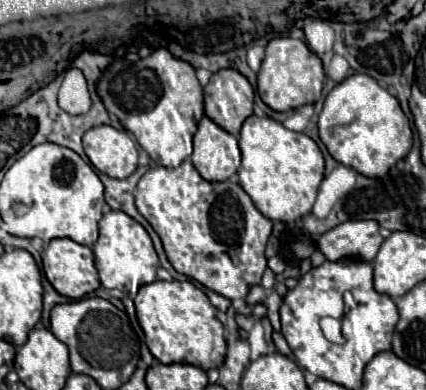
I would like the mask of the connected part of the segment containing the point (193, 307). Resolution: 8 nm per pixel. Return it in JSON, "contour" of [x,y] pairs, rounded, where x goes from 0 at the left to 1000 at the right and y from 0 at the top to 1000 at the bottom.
{"contour":[[[362,721],[324,746],[315,782],[324,828],[343,859],[343,885],[376,931],[446,931],[493,951],[512,946],[531,921],[526,833],[507,813],[512,792],[493,777],[474,741],[455,736],[455,726]]]}

